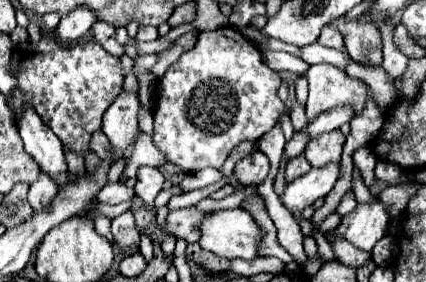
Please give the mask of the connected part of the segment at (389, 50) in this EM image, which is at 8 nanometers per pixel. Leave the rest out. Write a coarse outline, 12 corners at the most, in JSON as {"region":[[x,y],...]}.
{"region":[[383,22],[383,64],[391,80],[404,74],[409,60],[393,44],[393,26]]}

